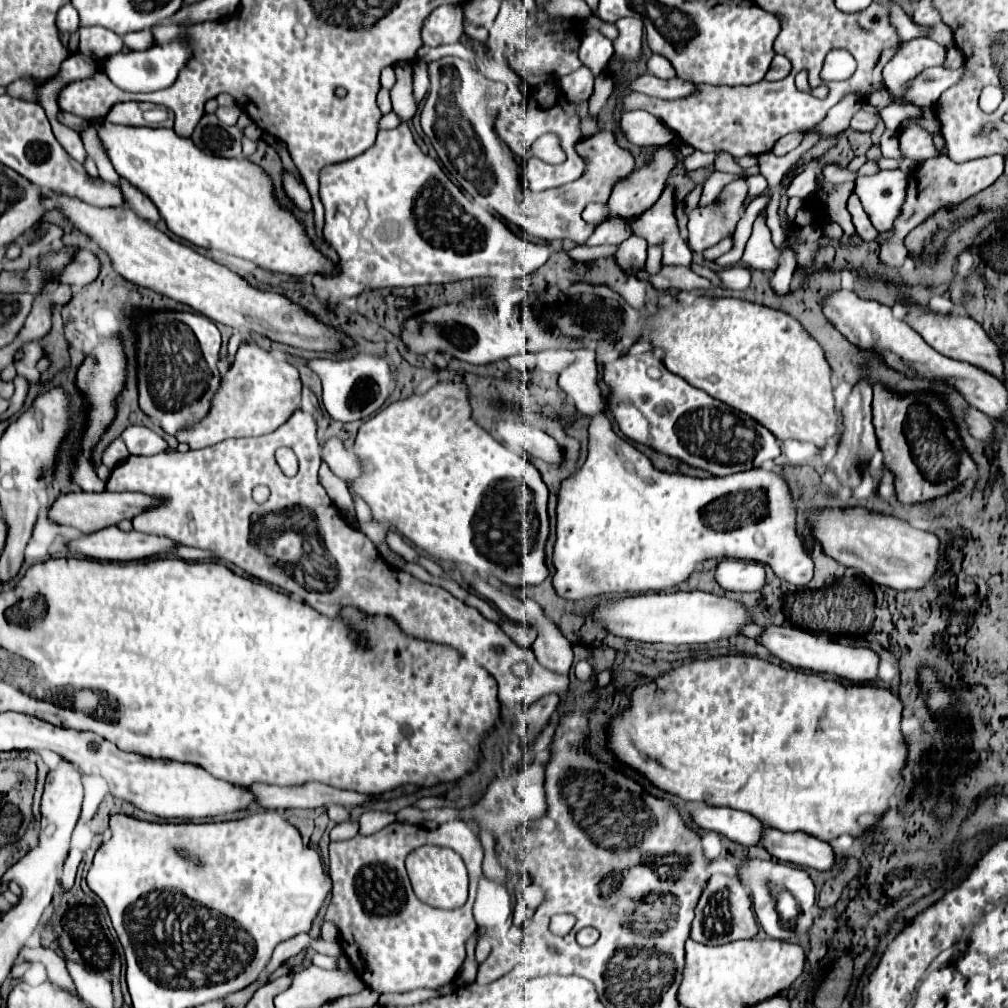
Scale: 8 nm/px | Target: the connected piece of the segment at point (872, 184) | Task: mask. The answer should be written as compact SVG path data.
M881 171L871 177L855 179L855 193L859 195L863 209L867 211L871 223L879 231L887 231L893 227L895 217L901 211L907 193L907 173Z

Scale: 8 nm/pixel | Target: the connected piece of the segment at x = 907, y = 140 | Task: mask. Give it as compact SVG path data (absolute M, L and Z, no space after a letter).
M911 125L909 129L901 131L899 141L901 141L901 151L905 153L905 157L913 161L923 161L937 153L933 147L933 137L917 125Z

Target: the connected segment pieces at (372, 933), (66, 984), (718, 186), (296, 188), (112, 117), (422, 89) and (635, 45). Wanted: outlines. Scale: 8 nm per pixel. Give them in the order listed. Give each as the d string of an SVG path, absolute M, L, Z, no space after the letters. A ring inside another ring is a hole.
M397 821L369 837L355 835L353 839L347 839L347 841L329 843L329 875L333 879L333 897L327 907L325 921L331 921L337 927L341 949L343 949L345 957L349 959L349 963L353 963L353 969L365 981L367 987L371 983L371 989L377 991L379 995L381 993L407 993L407 991L423 989L423 987L439 989L457 977L457 973L467 957L465 941L477 929L471 909L473 909L473 901L475 901L477 881L483 875L481 863L483 863L483 847L481 847L477 835L473 833L473 829L463 821L443 823L435 831ZM421 845L447 845L455 853L461 855L467 871L469 871L469 899L463 907L453 909L453 911L433 909L415 897L415 893L409 885L407 871L405 871L405 857L407 857L407 853L411 853L413 849L417 849ZM357 955L363 963L361 967L357 967Z
M24 946L21 955L23 955L27 961L44 962L44 965L48 969L48 979L50 981L59 985L61 988L70 991L72 994L78 993L73 980L67 971L65 962L50 948L31 948Z
M715 171L715 173L705 181L705 185L703 185L701 205L711 203L711 201L717 197L717 193L719 193L727 183L731 183L731 181L737 179L737 177L741 177L741 175L733 175L733 173L719 173L719 171Z
M287 171L283 173L283 187L287 195L295 201L295 205L299 205L303 211L311 211L311 197L307 187L301 181L297 181L293 175L289 175Z
M117 103L109 115L105 117L109 123L113 125L131 125L131 127L173 127L173 113L169 113L169 119L163 121L163 123L155 123L155 125L149 125L145 119L143 119L143 113L147 109L155 109L157 105L155 103Z
M417 61L413 65L413 71L415 71L415 83L413 83L413 95L415 95L415 103L419 105L421 99L425 97L427 89L429 89L429 77L427 77L427 69L425 69L425 63L423 61Z
M623 17L617 21L619 37L613 41L615 57L623 63L635 61L641 55L641 37L643 37L643 21L641 17Z

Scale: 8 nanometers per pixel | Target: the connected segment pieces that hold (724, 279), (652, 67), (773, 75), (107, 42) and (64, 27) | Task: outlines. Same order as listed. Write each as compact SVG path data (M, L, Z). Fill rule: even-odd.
M735 265L729 269L717 271L717 277L721 279L721 285L725 289L747 289L749 287L749 269Z
M653 53L653 55L649 57L649 61L647 61L647 71L653 73L655 77L661 77L661 79L671 79L671 77L675 77L673 65L671 65L663 55L657 55L657 53Z
M775 55L773 63L771 63L771 69L769 69L769 73L765 75L765 79L767 79L767 81L777 81L777 79L783 79L789 71L791 71L789 59L785 59L783 55Z
M81 27L79 29L81 35L81 43L79 43L79 51L83 55L89 55L93 59L105 59L111 53L117 53L123 47L123 39L119 35L115 35L109 29L91 29L91 27Z
M71 3L61 8L57 13L57 29L59 31L77 31L79 29L79 15Z

